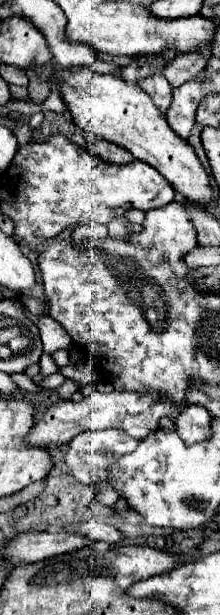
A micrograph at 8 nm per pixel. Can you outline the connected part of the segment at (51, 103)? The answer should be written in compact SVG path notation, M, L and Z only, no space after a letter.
M54 90L50 92L50 96L48 96L48 98L46 98L46 102L42 104L42 108L44 108L44 110L52 110L52 112L60 112L60 114L64 114L64 112L68 110L68 108L66 108L66 104L62 102L62 98L58 98Z

